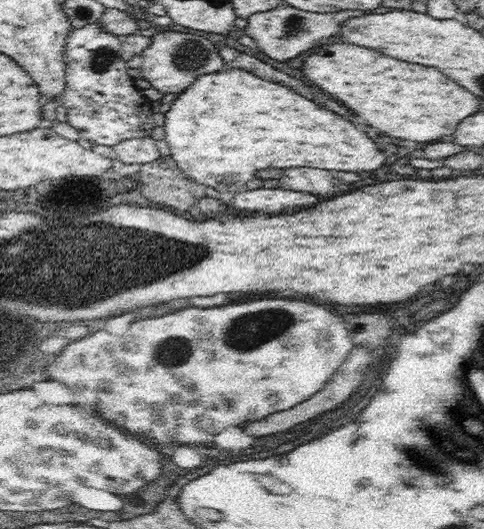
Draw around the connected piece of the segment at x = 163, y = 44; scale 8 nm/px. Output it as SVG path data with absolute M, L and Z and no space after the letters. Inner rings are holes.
M164 31L154 34L148 48L141 54L143 62L139 70L142 78L148 80L153 88L169 99L184 92L198 76L218 72L225 64L217 45L190 32Z

